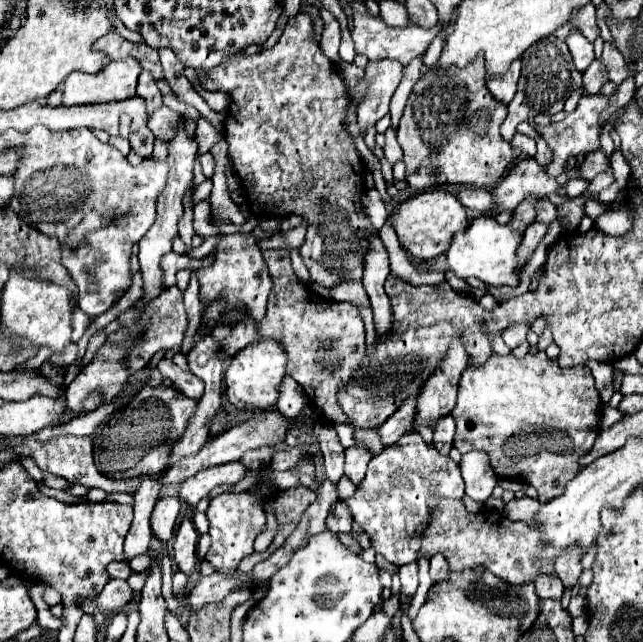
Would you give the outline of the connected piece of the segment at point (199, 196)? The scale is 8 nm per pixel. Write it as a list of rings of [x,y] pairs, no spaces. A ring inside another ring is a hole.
[[[206,179],[200,185],[196,186],[193,191],[193,203],[197,204],[199,201],[203,200],[205,197],[209,197],[212,190],[211,179]]]

